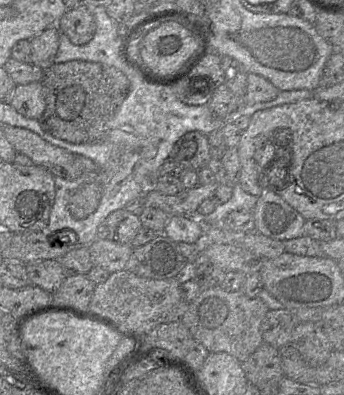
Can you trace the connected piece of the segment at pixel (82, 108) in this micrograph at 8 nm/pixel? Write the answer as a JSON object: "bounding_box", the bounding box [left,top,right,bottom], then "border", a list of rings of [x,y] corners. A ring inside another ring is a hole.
{"bounding_box":[37,60,130,144],"border":[[[71,60],[43,69],[45,108],[37,119],[47,135],[70,144],[95,144],[104,139],[119,106],[126,98],[130,81],[115,67],[100,62]]]}

